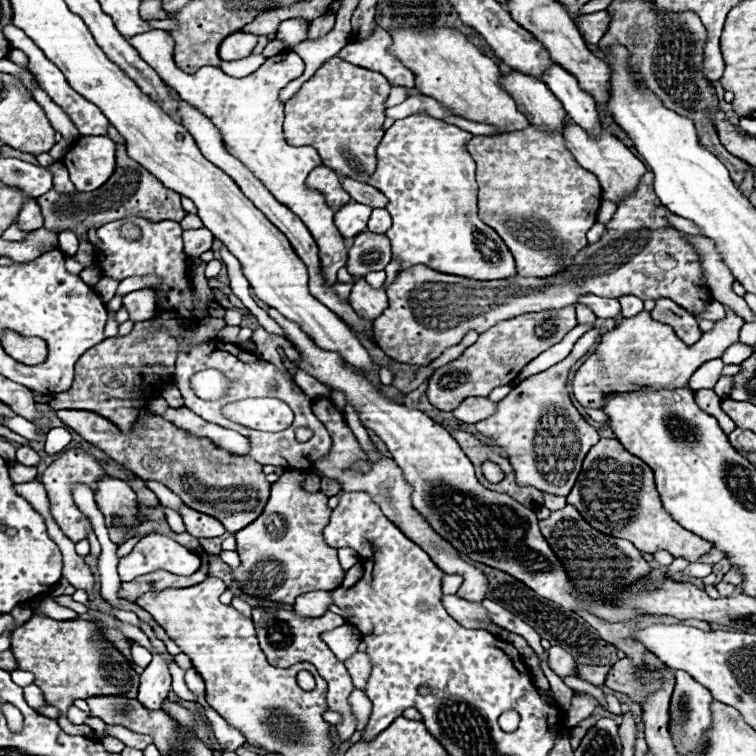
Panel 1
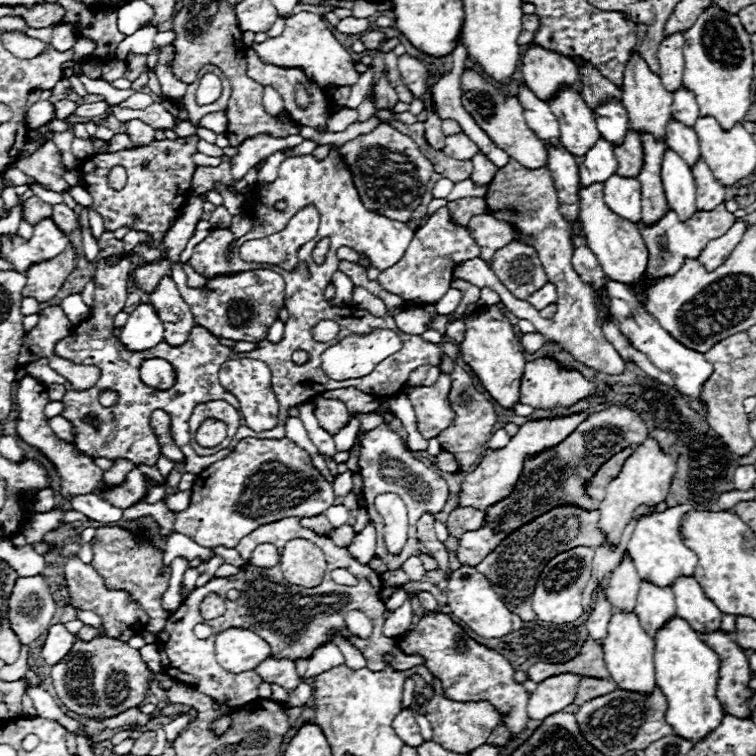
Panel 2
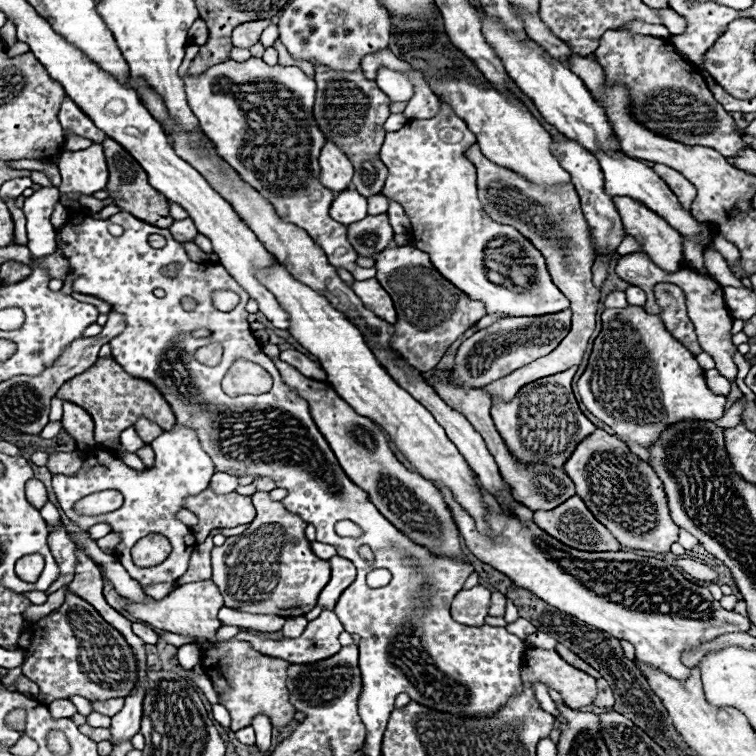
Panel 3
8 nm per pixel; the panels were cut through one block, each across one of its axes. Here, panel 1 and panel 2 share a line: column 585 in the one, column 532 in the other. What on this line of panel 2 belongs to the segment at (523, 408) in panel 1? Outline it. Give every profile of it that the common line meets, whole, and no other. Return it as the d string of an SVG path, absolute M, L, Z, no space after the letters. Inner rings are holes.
M536 332L536 334L524 334L524 336L522 336L522 348L524 348L526 352L534 354L534 352L538 352L542 346L544 346L544 338L542 338L538 332ZM576 412L570 416L556 416L556 418L548 418L548 420L530 420L530 422L522 424L518 434L514 434L504 448L486 450L478 468L464 478L464 482L460 486L460 506L472 506L478 510L486 510L490 504L496 504L498 500L504 500L506 496L510 496L510 492L514 490L514 486L522 474L526 456L536 456L544 448L554 448L554 444L560 444L562 440L566 440L566 436L570 436L570 432L574 432L574 428L578 428L578 424L582 420L586 420L588 416L590 416L590 412Z

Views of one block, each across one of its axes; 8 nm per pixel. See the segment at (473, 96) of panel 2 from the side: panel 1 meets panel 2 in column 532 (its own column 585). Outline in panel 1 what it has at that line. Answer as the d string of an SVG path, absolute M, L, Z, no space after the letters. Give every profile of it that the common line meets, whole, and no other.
M568 120L566 128L564 128L564 140L566 140L566 148L574 154L578 164L598 176L604 200L610 200L614 204L620 204L620 200L624 200L624 196L630 196L646 172L646 166L618 138L614 138L606 130L602 130L602 136L598 140L592 140L578 124Z

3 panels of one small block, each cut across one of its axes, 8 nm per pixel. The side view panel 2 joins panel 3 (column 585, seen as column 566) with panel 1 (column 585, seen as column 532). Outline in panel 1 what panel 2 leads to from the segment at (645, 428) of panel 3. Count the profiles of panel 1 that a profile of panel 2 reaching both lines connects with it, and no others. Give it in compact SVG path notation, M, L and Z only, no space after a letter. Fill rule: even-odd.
M726 308L726 318L716 322L710 332L704 332L702 338L686 346L668 324L652 320L650 312L640 312L640 316L624 318L616 328L608 330L600 336L596 352L580 366L574 374L572 388L576 400L584 408L602 408L604 400L612 392L636 392L642 386L654 388L688 388L690 376L694 370L706 360L720 358L728 344L738 342L738 332L744 320L736 316L730 308ZM616 376L632 376L632 378L616 378Z

